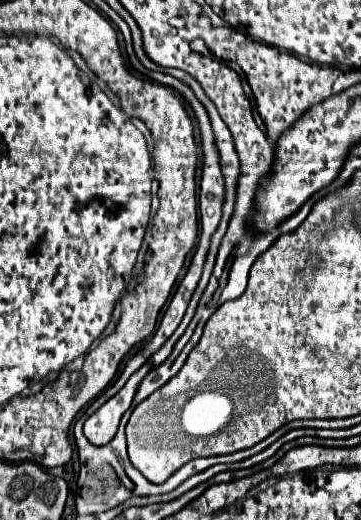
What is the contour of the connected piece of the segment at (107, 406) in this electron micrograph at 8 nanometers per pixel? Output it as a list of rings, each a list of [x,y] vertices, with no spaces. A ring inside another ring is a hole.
[[[150,359],[126,381],[126,385],[112,397],[108,399],[96,413],[92,413],[86,423],[84,423],[84,435],[90,443],[94,445],[106,445],[118,431],[118,423],[122,419],[122,415],[128,411],[128,407],[132,405],[132,399],[142,383],[142,379],[146,377],[146,373],[154,367],[148,367]]]

